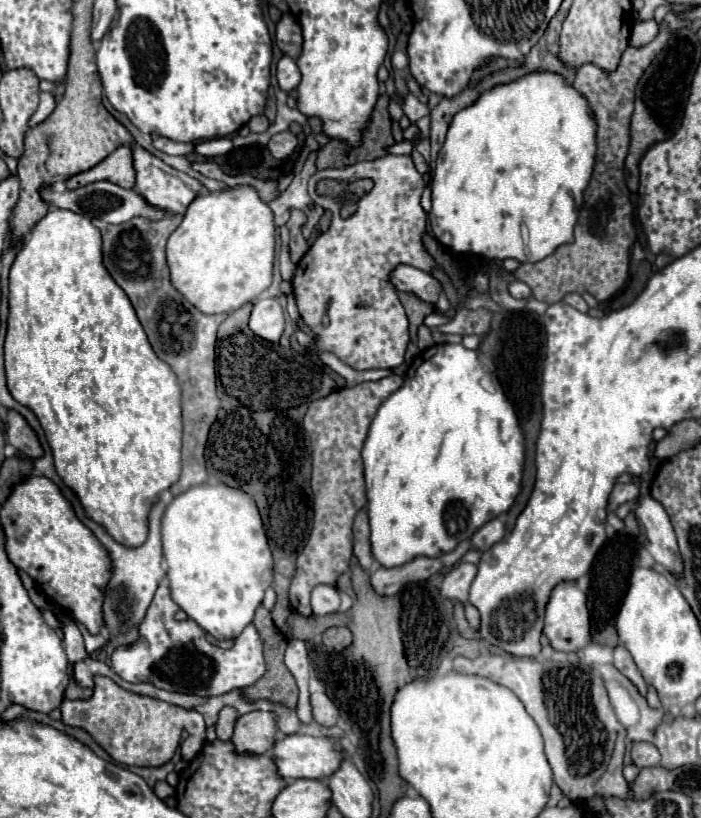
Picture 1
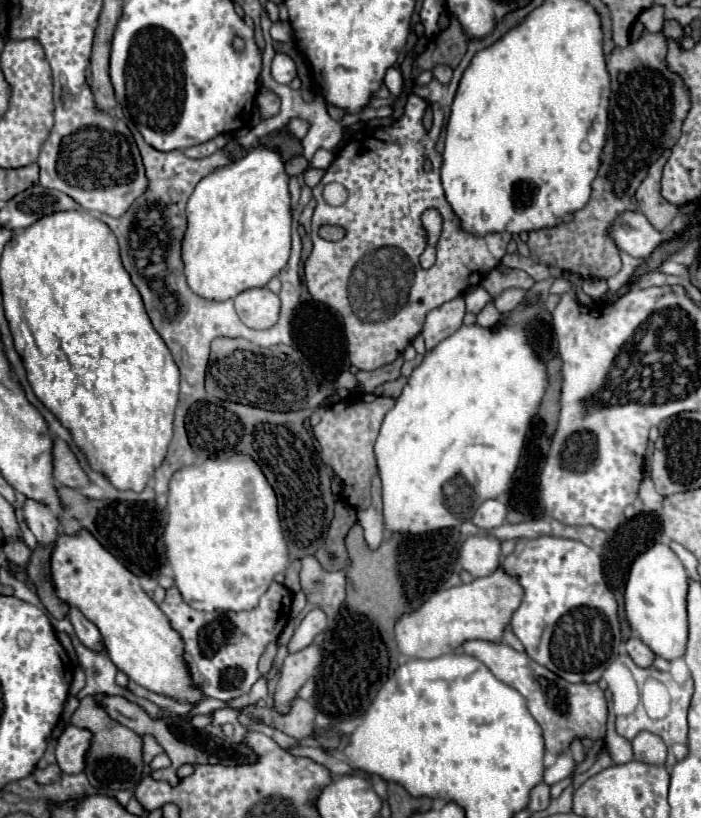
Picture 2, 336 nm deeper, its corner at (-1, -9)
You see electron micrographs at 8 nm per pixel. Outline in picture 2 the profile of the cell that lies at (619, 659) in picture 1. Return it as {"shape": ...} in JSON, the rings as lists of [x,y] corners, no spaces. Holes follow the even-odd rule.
{"shape":[[[633,635],[633,637],[625,643],[625,647],[627,647],[627,653],[631,655],[631,659],[633,659],[639,667],[651,667],[651,665],[653,665],[655,655],[653,655],[653,651],[651,651],[645,643],[641,643],[639,637]]]}

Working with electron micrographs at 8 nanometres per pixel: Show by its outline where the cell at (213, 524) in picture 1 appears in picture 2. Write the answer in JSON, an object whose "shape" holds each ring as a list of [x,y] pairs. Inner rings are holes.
{"shape":[[[233,453],[229,459],[205,459],[201,465],[189,465],[189,467],[181,467],[179,471],[173,473],[171,481],[169,481],[169,523],[165,527],[165,545],[167,545],[167,559],[175,571],[175,585],[181,591],[183,599],[199,611],[215,611],[215,609],[225,609],[225,611],[249,611],[253,607],[257,607],[259,597],[267,591],[267,587],[271,585],[273,577],[277,573],[285,571],[285,563],[289,563],[287,557],[287,545],[283,539],[283,527],[281,527],[281,519],[279,519],[279,511],[277,511],[277,495],[273,491],[273,487],[269,485],[267,477],[263,475],[263,471],[259,469],[259,465],[255,463],[255,459],[249,459],[249,455],[245,453]]]}

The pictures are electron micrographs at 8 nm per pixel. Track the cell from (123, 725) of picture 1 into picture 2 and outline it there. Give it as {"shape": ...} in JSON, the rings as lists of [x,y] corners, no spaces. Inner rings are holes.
{"shape":[[[67,725],[63,735],[57,739],[57,765],[63,773],[75,775],[81,773],[85,767],[85,753],[91,743],[91,733],[87,729],[79,729]]]}

